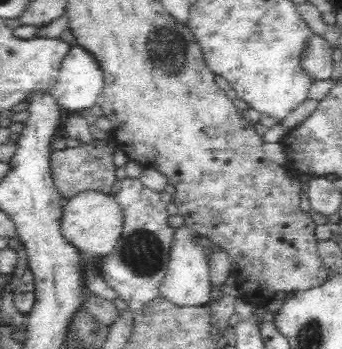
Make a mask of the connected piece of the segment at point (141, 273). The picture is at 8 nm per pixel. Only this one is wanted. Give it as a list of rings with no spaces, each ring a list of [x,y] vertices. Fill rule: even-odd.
[[[125,177],[121,180],[121,189],[112,196],[123,211],[122,230],[113,250],[104,254],[99,262],[99,272],[103,280],[125,300],[129,309],[138,311],[146,302],[158,295],[158,288],[168,271],[171,248],[175,242],[175,228],[168,224],[167,203],[161,200],[156,190],[147,188],[138,178]]]

